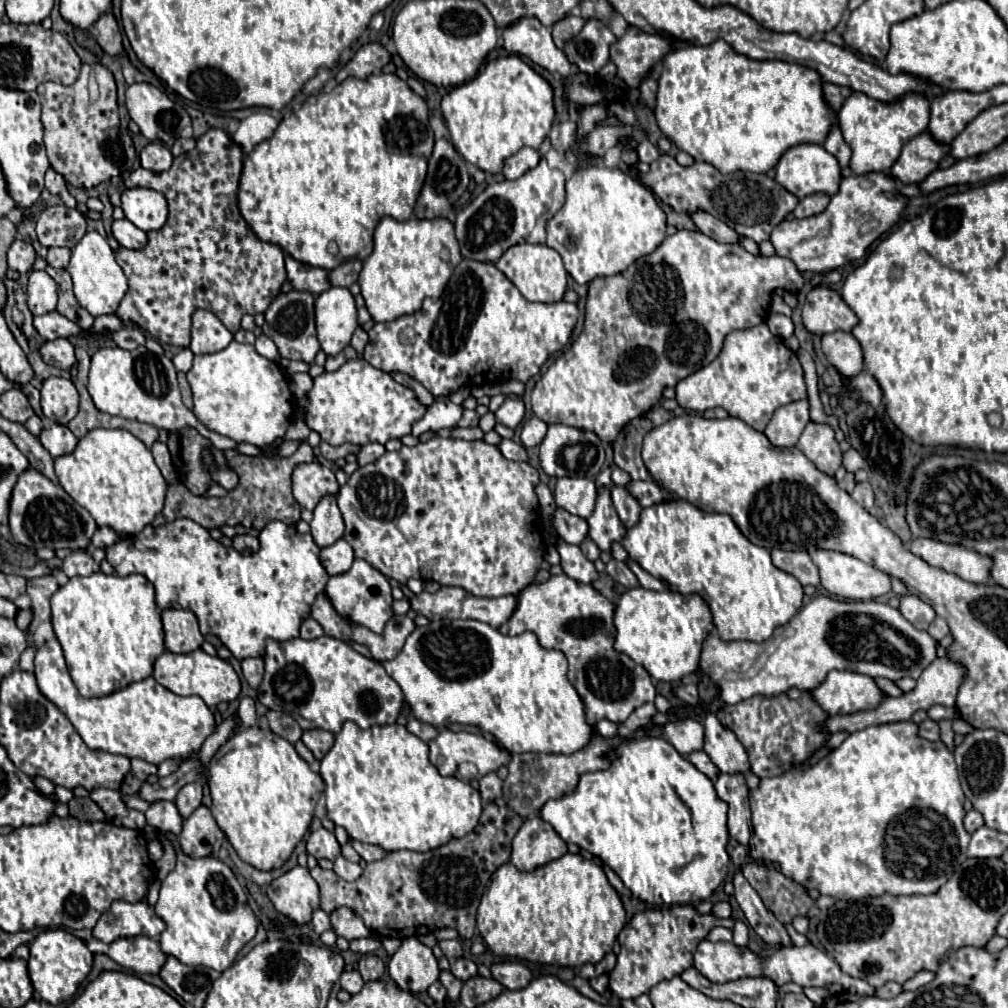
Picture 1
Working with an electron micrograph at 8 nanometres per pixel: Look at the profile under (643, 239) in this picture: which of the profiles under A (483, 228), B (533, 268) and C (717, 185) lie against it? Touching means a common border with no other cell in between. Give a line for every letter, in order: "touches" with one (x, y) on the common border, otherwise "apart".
A: touches (556, 212)
B: touches (559, 254)
C: touches (647, 186)

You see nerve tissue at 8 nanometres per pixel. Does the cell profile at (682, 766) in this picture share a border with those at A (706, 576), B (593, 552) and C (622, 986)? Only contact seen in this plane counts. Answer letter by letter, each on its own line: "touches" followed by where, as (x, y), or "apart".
A: apart
B: apart
C: touches (677, 904)

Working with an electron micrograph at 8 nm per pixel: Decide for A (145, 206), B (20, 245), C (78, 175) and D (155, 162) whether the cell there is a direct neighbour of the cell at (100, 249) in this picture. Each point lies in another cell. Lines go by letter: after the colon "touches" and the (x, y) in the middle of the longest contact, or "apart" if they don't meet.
A: apart
B: apart
C: apart
D: apart

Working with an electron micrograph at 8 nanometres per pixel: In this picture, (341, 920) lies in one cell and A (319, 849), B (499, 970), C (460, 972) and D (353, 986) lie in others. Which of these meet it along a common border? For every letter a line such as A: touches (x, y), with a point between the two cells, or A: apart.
A: apart
B: apart
C: apart
D: apart

